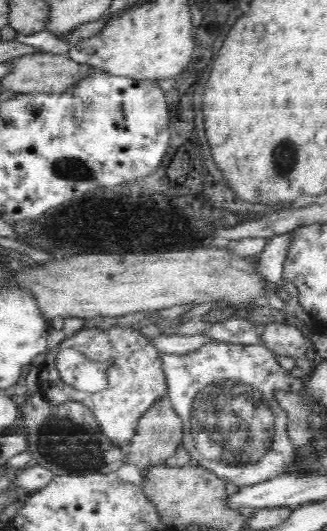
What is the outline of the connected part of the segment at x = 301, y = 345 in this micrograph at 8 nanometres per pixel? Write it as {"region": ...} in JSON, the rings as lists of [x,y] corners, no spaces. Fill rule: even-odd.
{"region":[[[269,322],[263,325],[261,330],[261,343],[277,356],[294,359],[308,356],[308,343],[303,332],[297,328],[279,322]]]}

